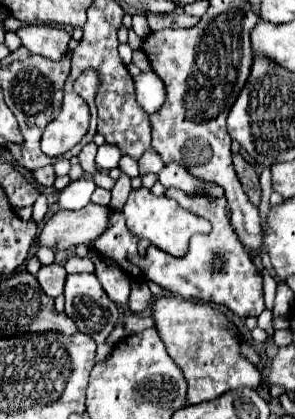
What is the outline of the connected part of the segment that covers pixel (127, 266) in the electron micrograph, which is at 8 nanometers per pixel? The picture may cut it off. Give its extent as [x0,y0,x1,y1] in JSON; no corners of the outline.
[93,189,265,317]

